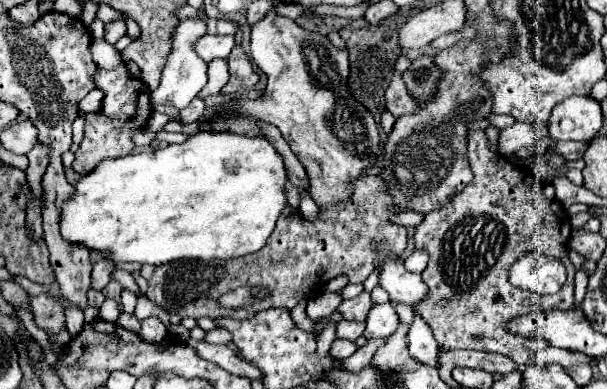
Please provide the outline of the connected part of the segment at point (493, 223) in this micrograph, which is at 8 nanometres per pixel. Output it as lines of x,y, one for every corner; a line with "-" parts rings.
470,131
468,133
468,159
470,167
474,173
472,183
460,191
460,195
454,195
440,211
432,211
424,217
422,225
414,233
416,247
428,249
430,261
426,269
422,271
422,279
430,289
430,297
418,305
418,315
432,327
434,339
438,345
446,349
478,349
478,351
492,351
492,353
502,353
516,361
518,365
527,365
534,353
540,349
548,348
550,345
543,339
524,338
512,335
504,323
508,319
514,319
516,315
526,315
532,311
550,311
550,309
572,309
574,307
574,267
568,261
566,255
556,255
568,271
568,281
564,287
554,293
554,295
536,295
530,291
520,291
508,283
508,267
516,263
516,259
524,257
522,245
536,245
542,247
544,243
550,247
560,245
566,247
572,227
570,227
570,217
564,211
564,207
554,201
546,199
542,193
542,183
532,175
530,169
524,169
522,165
506,159
498,152
488,149
486,135
484,131

